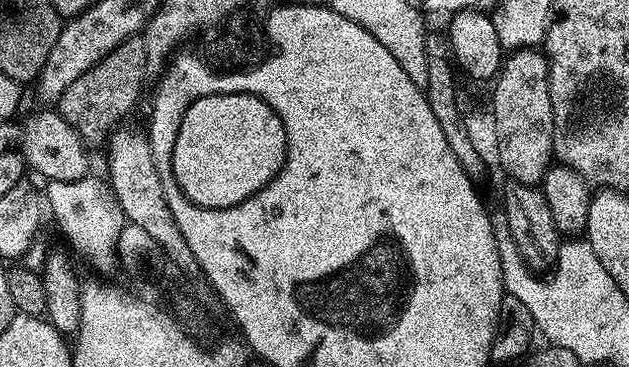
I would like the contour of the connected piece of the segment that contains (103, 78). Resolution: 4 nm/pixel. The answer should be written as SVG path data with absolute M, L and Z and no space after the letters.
M133 37L122 41L105 59L98 61L78 81L70 84L70 89L62 93L58 104L60 116L75 127L85 144L103 144L122 120L132 111L132 106L140 99L144 87L144 70L149 70L148 50L143 38Z

